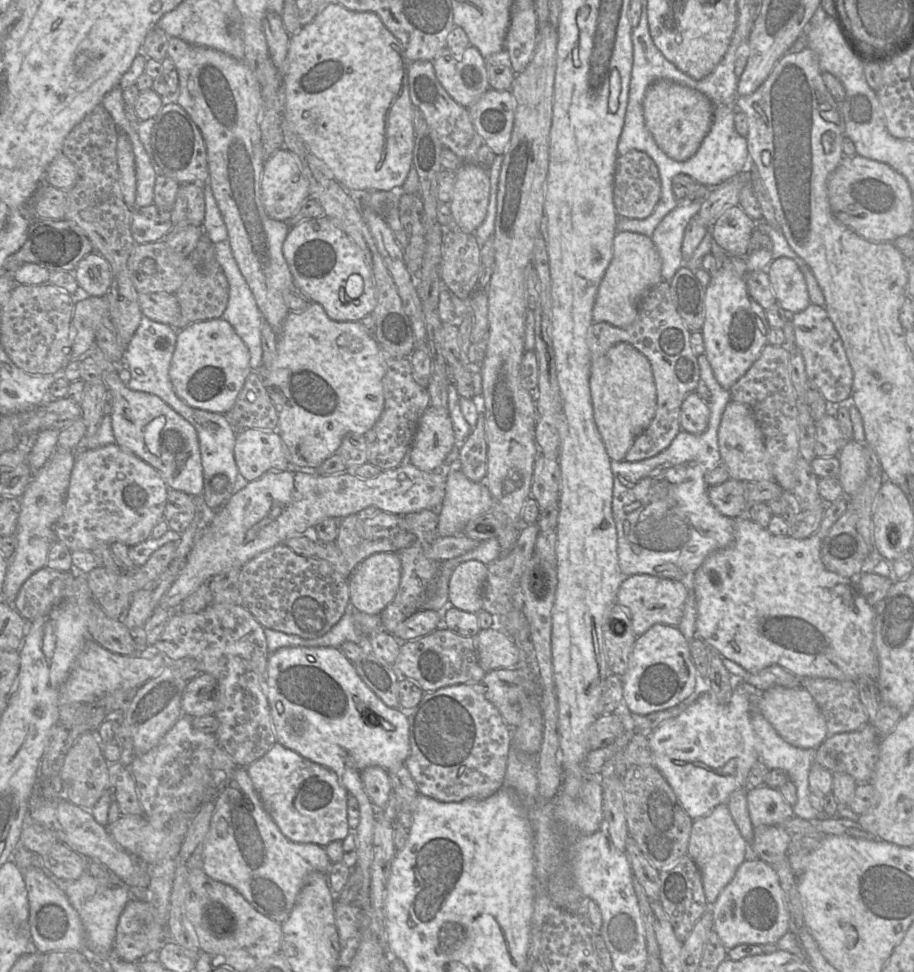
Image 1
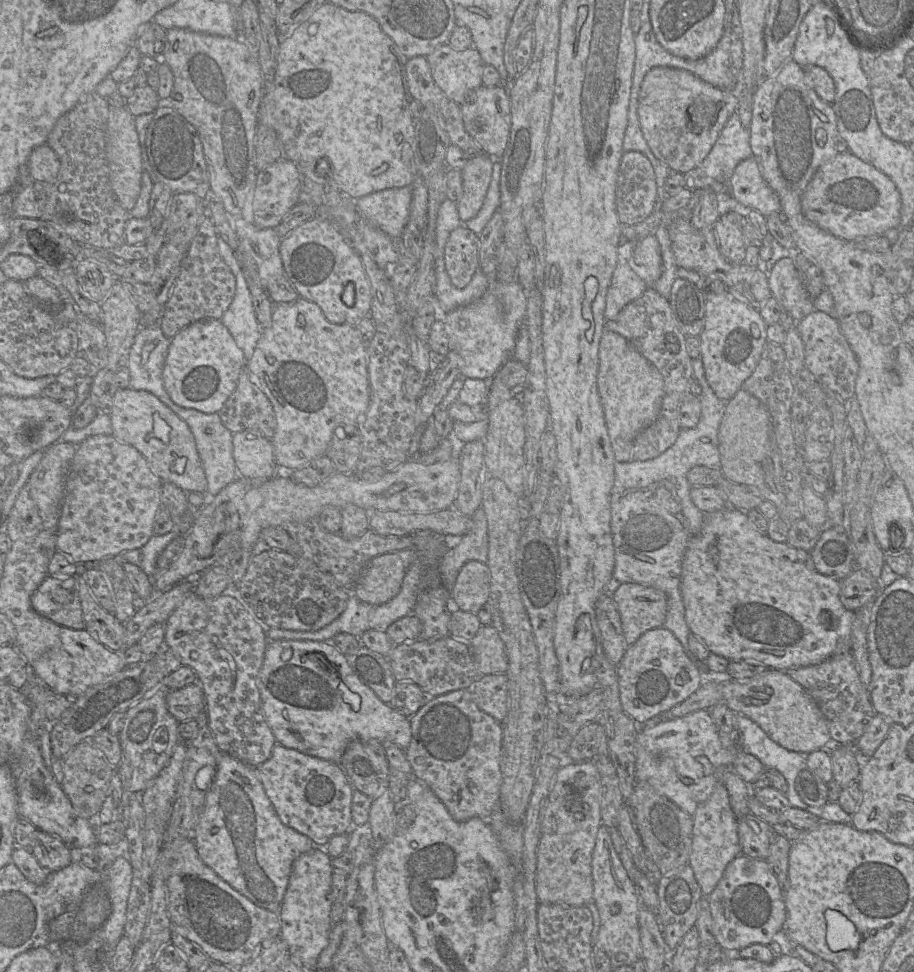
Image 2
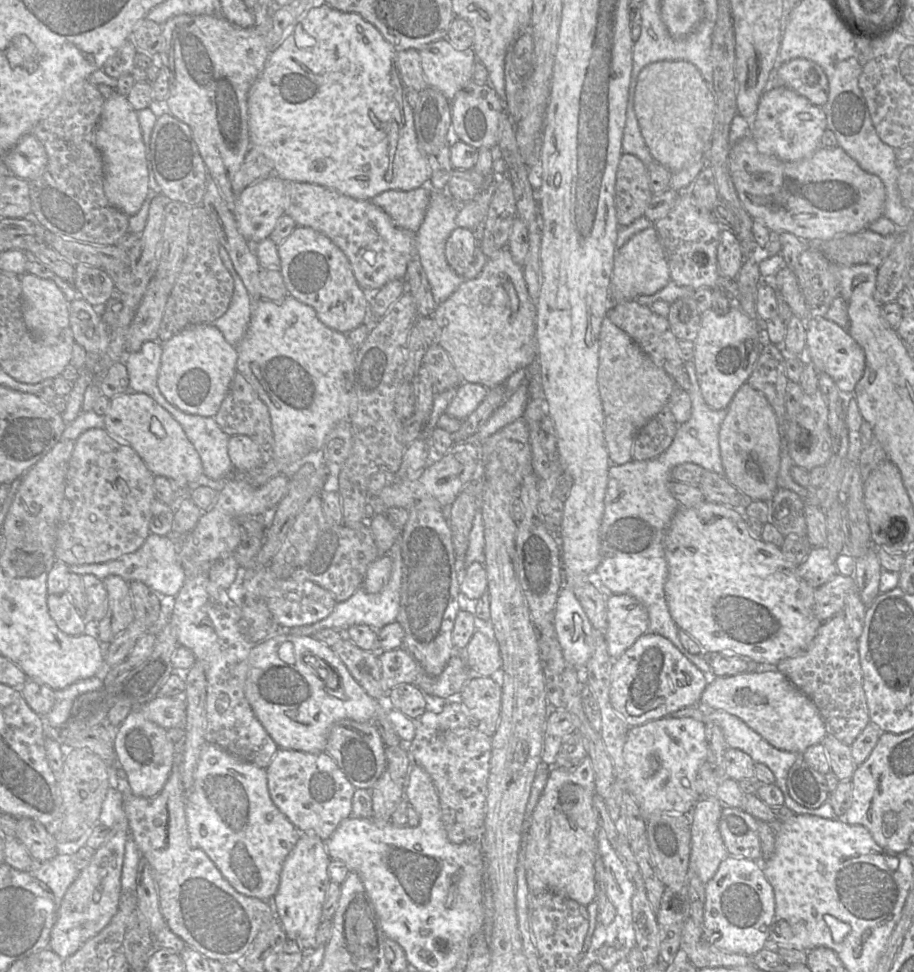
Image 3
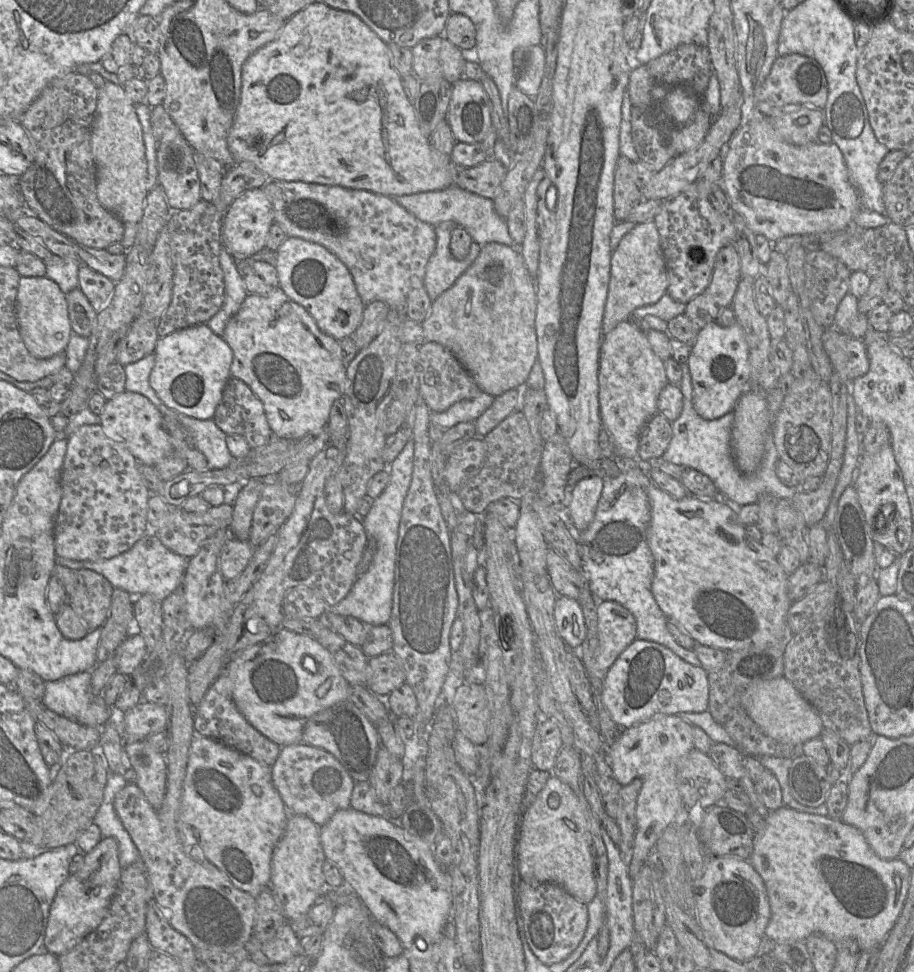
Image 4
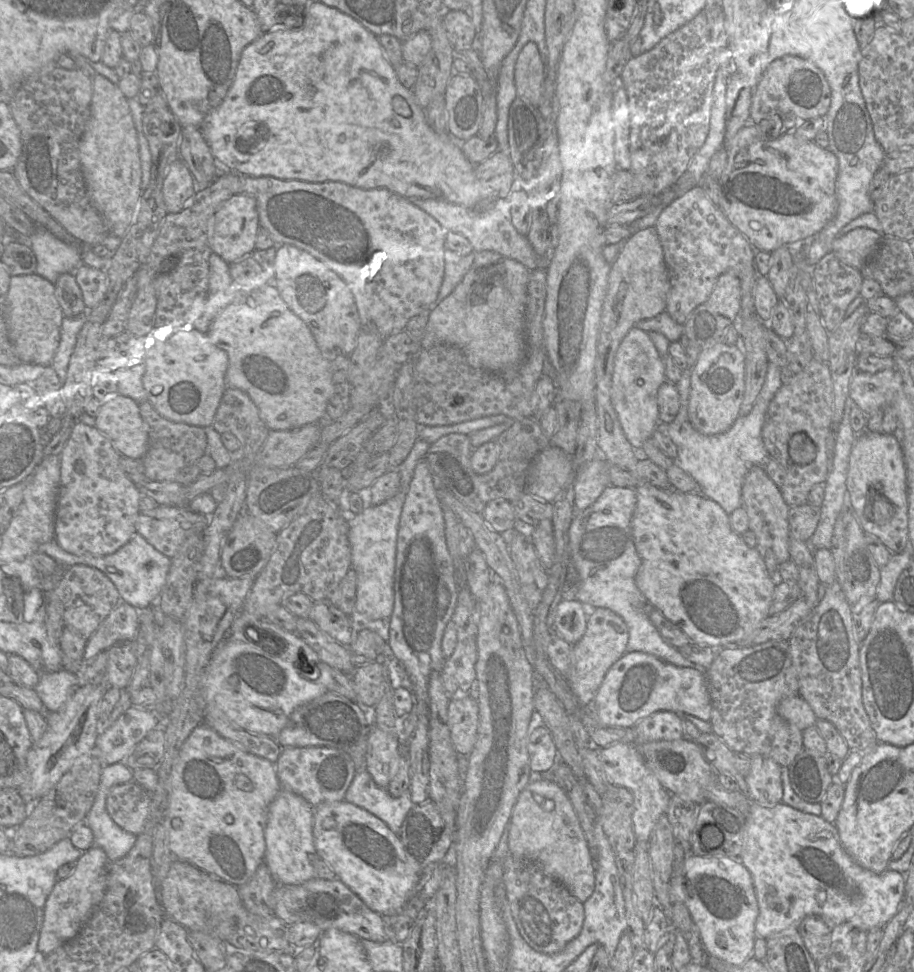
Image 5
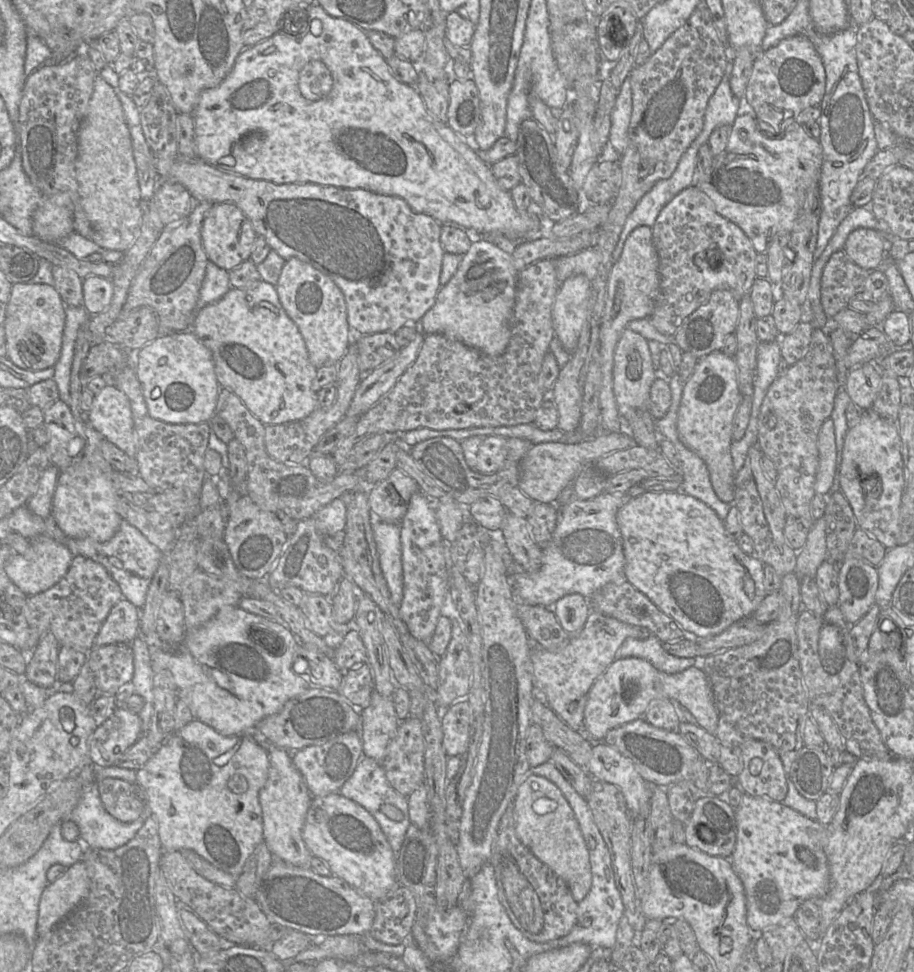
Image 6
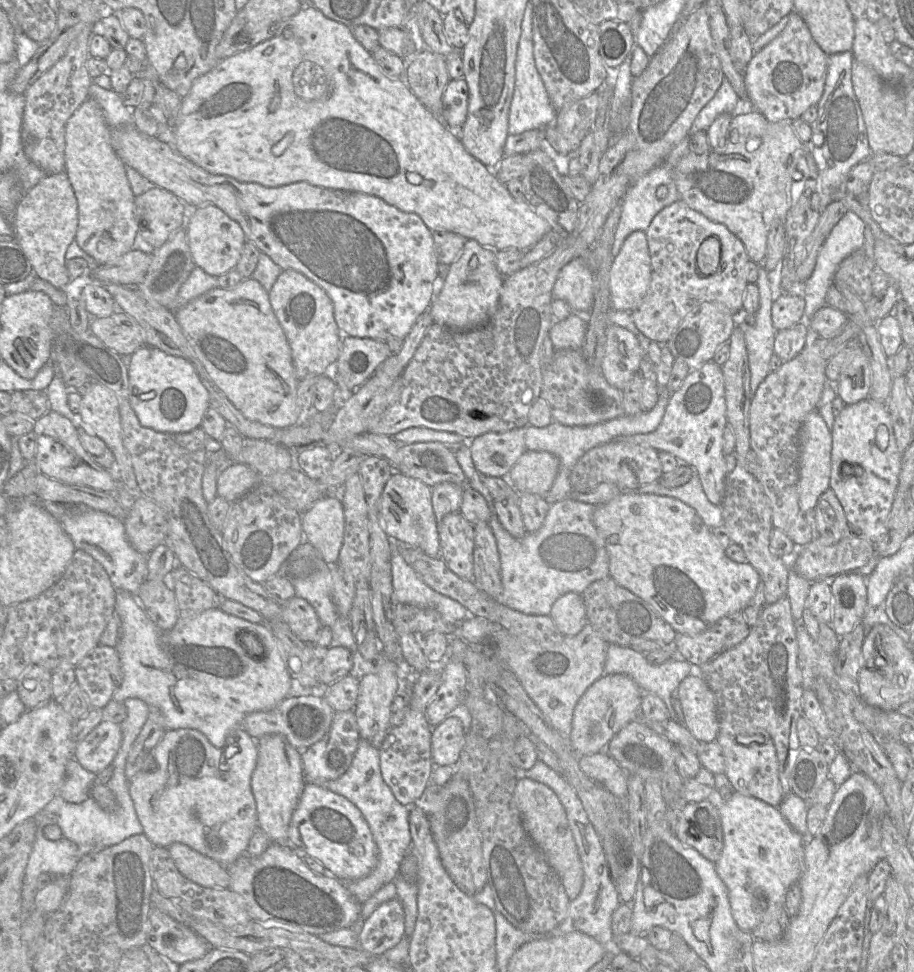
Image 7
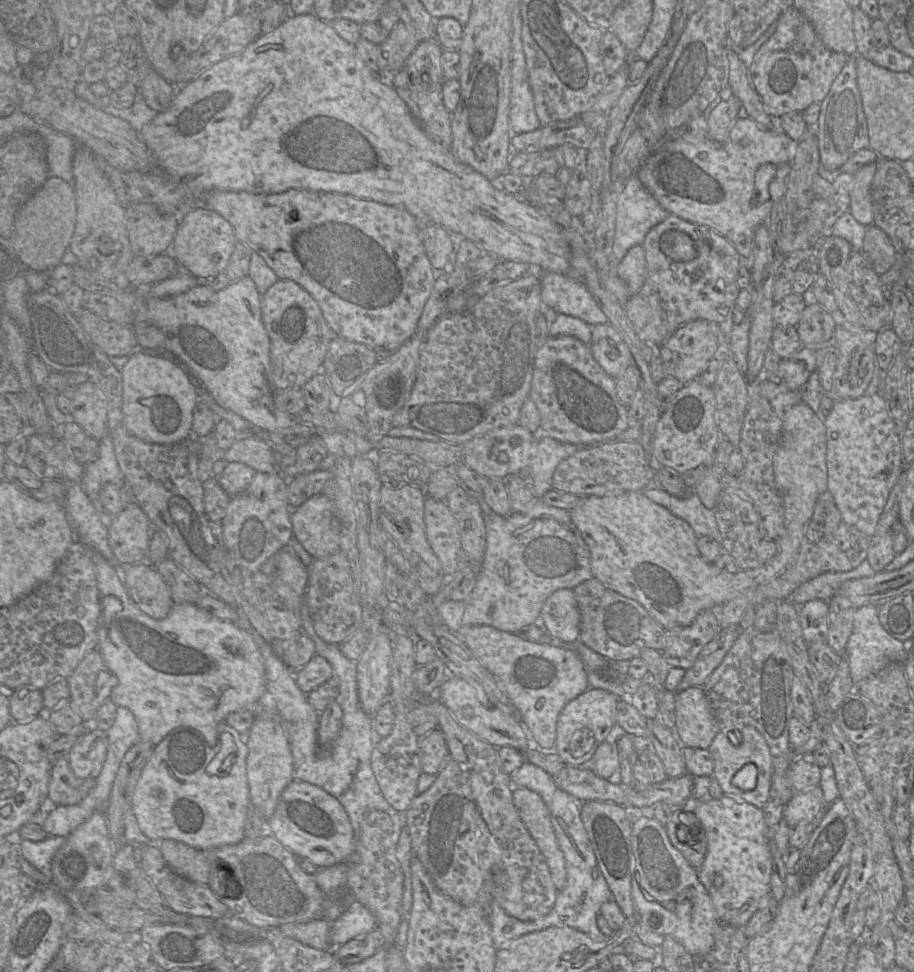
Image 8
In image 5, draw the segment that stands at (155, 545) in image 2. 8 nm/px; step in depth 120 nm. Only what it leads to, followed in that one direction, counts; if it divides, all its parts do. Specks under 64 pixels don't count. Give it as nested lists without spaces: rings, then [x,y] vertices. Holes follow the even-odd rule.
[[[137,532],[133,534],[128,543],[109,555],[74,555],[63,550],[55,540],[41,544],[38,551],[49,555],[63,568],[83,564],[99,569],[114,583],[122,601],[139,611],[156,604],[165,586],[171,566],[171,558],[155,549]]]

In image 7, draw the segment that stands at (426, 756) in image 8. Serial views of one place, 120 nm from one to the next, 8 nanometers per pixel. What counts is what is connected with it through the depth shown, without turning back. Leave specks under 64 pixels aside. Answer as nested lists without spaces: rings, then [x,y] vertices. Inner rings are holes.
[[[447,716],[433,727],[431,751],[433,768],[435,766],[455,765],[465,743],[466,729],[457,716]]]

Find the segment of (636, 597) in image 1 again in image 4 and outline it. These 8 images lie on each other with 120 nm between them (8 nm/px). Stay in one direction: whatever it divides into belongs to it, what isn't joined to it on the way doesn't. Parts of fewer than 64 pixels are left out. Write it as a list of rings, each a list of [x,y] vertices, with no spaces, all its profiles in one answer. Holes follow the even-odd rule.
[[[610,600],[599,601],[597,603],[597,617],[598,647],[592,658],[583,664],[589,679],[604,679],[618,656],[636,639],[636,620],[630,611],[618,602]]]

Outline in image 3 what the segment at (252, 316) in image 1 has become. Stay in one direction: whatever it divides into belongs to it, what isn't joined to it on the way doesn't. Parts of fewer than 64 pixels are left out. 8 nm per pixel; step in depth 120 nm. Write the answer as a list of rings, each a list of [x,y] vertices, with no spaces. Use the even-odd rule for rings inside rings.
[[[219,244],[219,255],[234,280],[233,295],[227,311],[214,325],[222,332],[226,341],[236,347],[245,336],[252,315],[252,298],[236,272],[227,250]]]

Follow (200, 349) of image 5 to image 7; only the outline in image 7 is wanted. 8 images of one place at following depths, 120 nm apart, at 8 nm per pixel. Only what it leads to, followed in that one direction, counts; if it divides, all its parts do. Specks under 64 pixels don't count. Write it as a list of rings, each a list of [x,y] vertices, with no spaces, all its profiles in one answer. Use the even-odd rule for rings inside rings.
[[[149,345],[139,347],[131,357],[128,366],[130,404],[140,424],[166,433],[184,433],[199,427],[210,401],[193,364]],[[149,392],[154,393],[154,397],[142,400],[142,395]]]

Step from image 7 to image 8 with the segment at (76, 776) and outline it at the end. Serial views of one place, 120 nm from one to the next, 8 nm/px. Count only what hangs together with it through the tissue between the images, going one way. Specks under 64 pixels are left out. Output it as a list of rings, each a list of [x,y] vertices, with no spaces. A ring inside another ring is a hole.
[[[67,756],[57,760],[51,769],[51,776],[48,786],[48,797],[56,805],[71,806],[77,805],[83,801],[80,794],[80,785],[82,779],[79,779],[72,772]]]

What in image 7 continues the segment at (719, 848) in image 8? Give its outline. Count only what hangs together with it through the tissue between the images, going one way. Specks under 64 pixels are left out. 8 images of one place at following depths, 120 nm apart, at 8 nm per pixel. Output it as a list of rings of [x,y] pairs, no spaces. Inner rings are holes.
[[[734,792],[718,809],[722,822],[724,845],[721,857],[715,863],[718,876],[728,890],[731,913],[738,928],[751,932],[763,922],[777,920],[785,911],[788,889],[798,883],[804,870],[804,839],[782,816],[778,807],[759,799]]]

